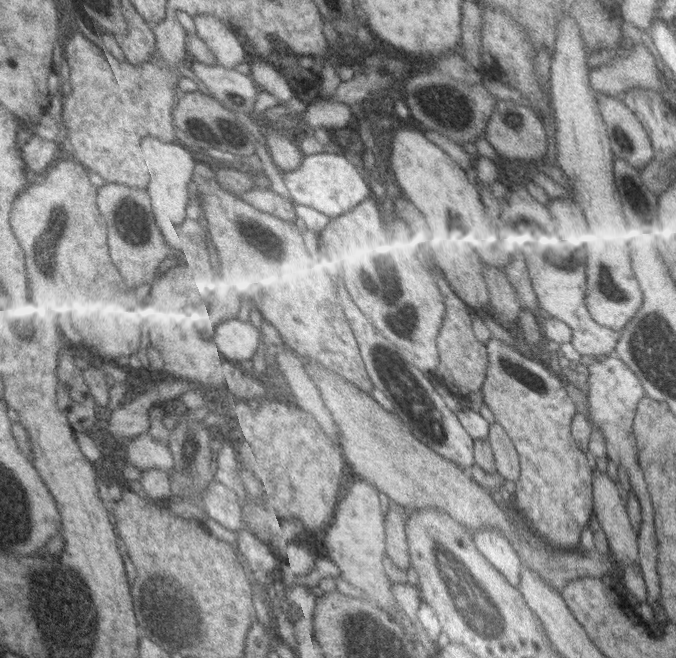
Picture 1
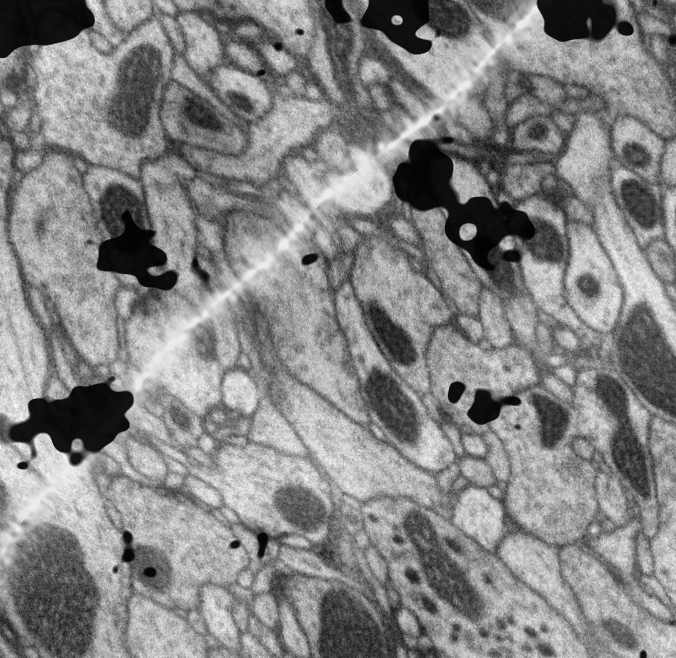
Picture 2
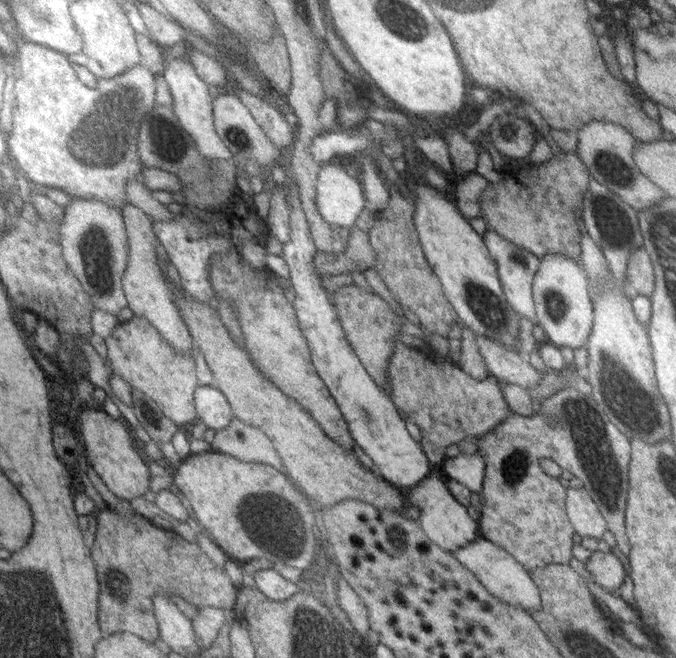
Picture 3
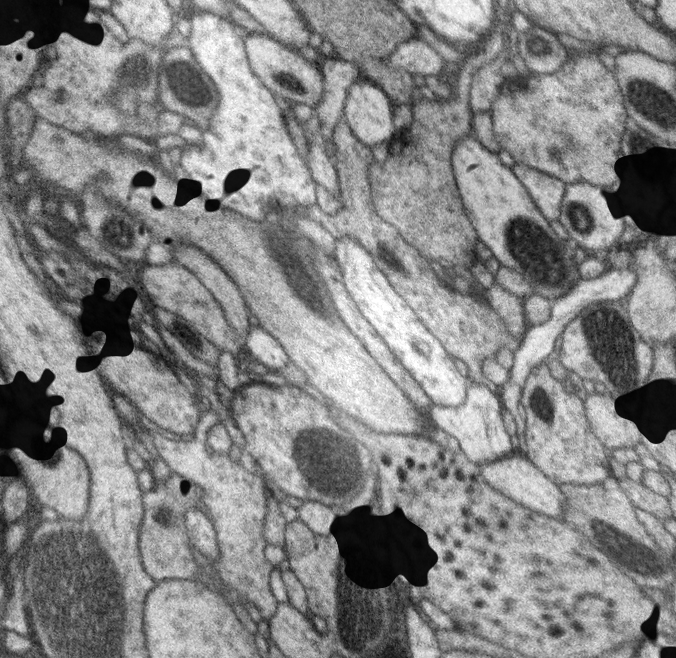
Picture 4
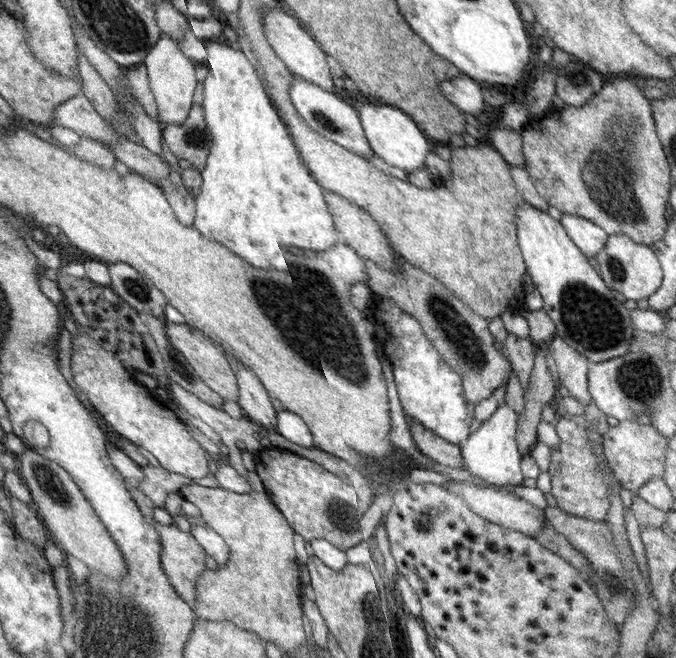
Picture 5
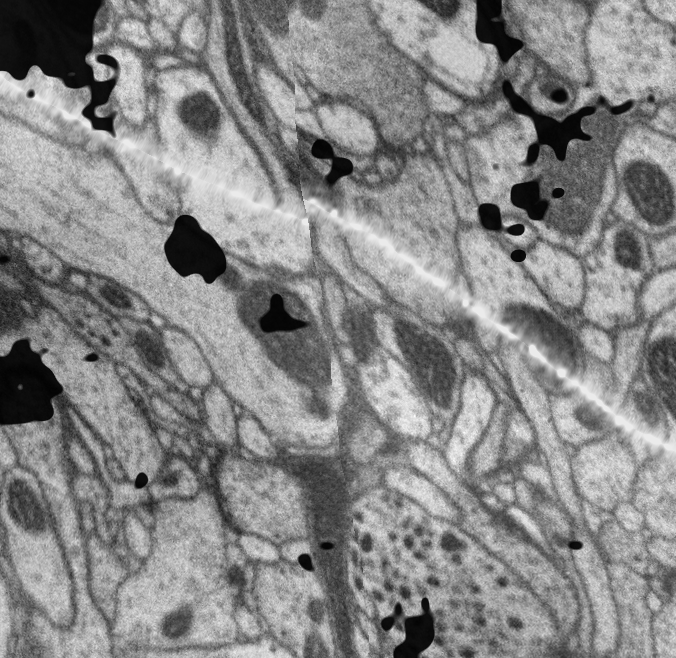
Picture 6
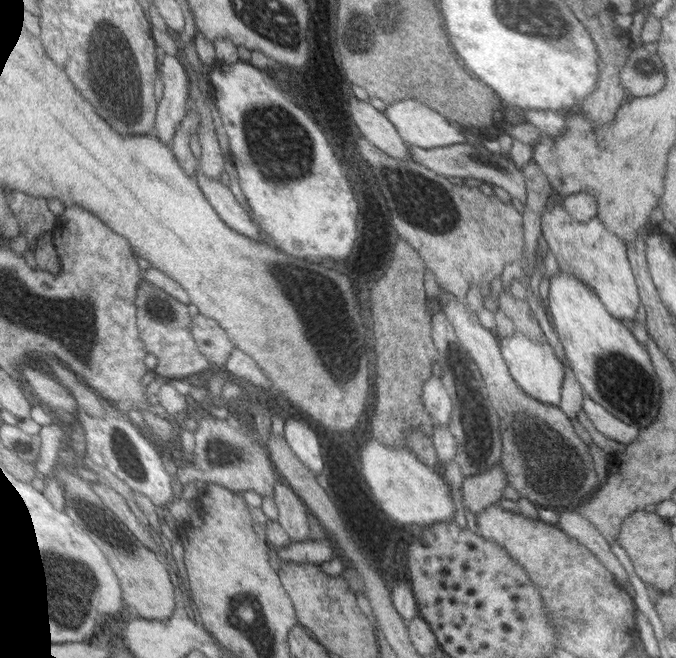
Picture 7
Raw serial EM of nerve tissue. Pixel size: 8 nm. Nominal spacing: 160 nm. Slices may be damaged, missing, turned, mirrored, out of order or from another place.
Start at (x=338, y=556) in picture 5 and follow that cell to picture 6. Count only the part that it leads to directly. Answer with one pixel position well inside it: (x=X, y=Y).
(x=257, y=550)

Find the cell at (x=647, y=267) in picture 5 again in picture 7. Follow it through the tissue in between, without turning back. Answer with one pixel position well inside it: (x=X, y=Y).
(x=589, y=252)

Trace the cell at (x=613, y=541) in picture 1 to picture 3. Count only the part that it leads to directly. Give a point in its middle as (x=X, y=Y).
(x=588, y=523)

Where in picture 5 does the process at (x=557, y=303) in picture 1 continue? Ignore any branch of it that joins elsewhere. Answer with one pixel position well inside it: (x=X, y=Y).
(x=588, y=237)

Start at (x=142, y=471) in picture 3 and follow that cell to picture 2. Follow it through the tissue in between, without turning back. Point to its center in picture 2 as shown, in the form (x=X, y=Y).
(x=146, y=462)

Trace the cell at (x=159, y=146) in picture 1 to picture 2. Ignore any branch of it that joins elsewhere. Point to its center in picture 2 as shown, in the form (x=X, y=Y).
(x=169, y=205)

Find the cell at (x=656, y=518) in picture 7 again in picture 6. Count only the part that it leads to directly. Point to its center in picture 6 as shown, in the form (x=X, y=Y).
(x=627, y=548)

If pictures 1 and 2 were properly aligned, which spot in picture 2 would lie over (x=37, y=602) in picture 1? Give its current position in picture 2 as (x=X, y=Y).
(x=28, y=563)

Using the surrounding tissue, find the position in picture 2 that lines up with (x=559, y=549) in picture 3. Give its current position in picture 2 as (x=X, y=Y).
(x=583, y=526)

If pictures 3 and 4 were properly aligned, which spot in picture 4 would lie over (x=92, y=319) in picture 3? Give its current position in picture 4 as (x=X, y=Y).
(x=117, y=259)

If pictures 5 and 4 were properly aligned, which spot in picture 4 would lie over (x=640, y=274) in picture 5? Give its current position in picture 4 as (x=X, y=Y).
(x=600, y=219)

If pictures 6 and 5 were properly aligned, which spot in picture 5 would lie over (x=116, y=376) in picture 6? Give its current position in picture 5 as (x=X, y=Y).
(x=136, y=374)

